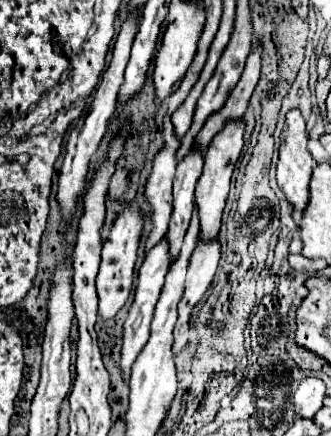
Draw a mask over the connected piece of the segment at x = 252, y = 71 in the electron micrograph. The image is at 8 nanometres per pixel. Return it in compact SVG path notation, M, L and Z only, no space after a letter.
M258 41L256 47L250 51L244 73L238 81L238 85L230 91L230 97L226 99L226 105L222 109L218 109L218 113L214 113L214 117L206 119L206 125L202 127L202 131L196 137L196 143L202 151L206 151L206 147L210 145L212 137L222 129L222 125L228 119L240 119L248 107L250 95L260 79L260 67L262 67L262 43Z

